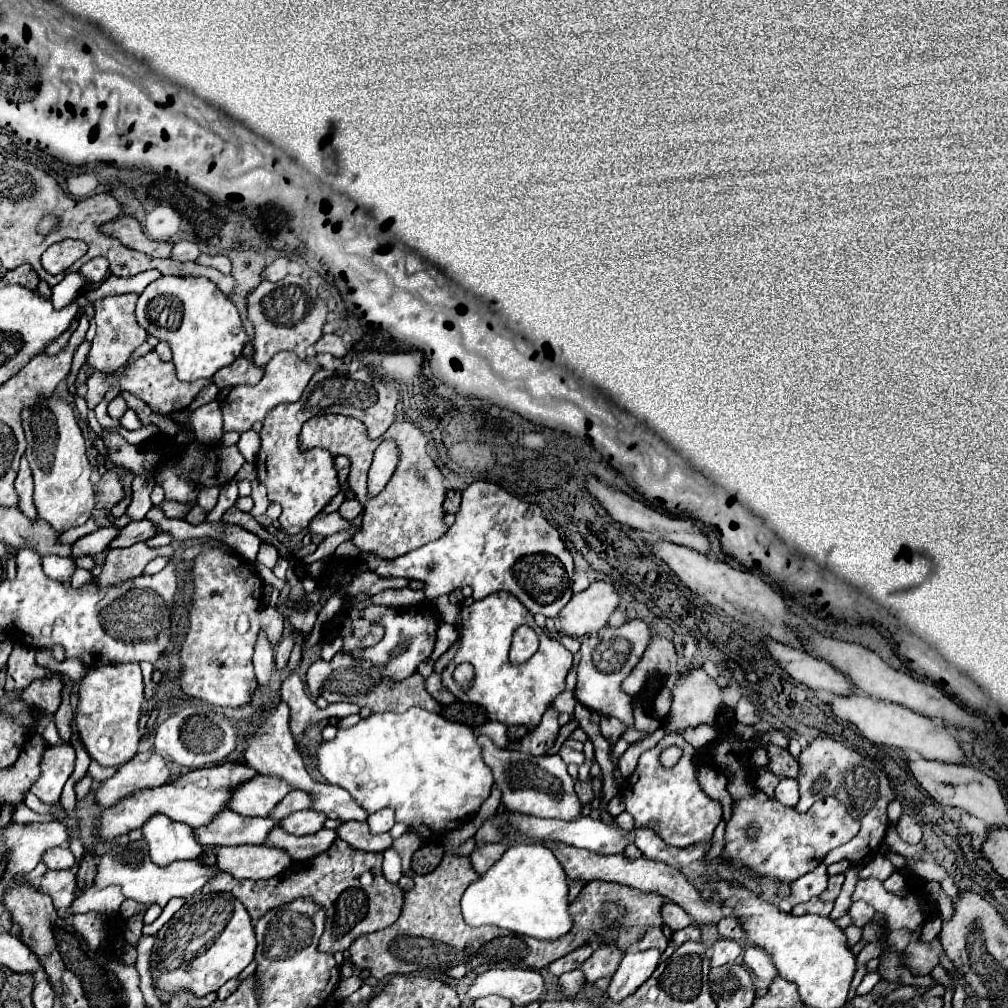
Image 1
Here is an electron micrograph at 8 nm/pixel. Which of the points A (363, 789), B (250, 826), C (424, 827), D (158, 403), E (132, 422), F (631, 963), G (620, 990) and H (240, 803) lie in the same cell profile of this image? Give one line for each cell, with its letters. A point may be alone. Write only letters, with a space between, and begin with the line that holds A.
A C
B
D
E
F G
H

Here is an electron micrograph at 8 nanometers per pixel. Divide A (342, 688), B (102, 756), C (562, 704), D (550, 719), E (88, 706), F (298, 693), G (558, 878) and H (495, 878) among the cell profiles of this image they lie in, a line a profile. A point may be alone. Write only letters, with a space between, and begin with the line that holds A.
A
B E
C
D
F
G H

